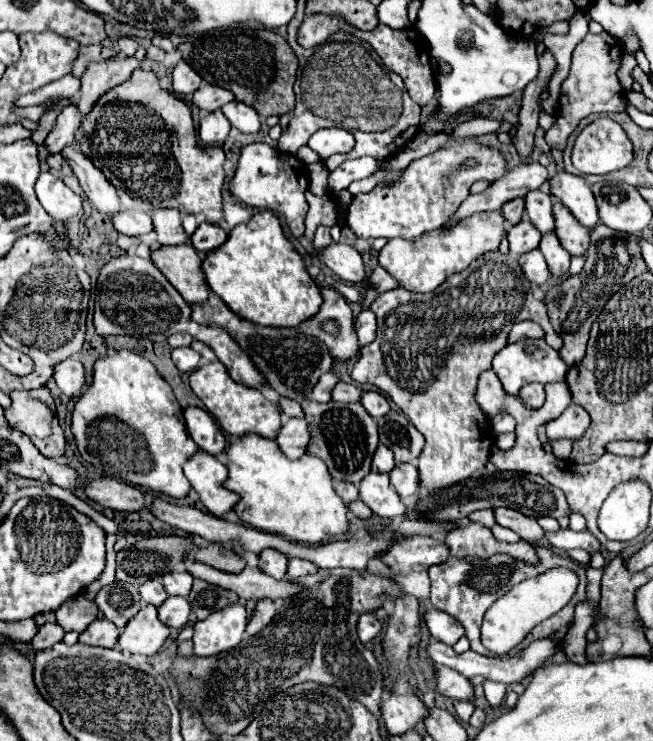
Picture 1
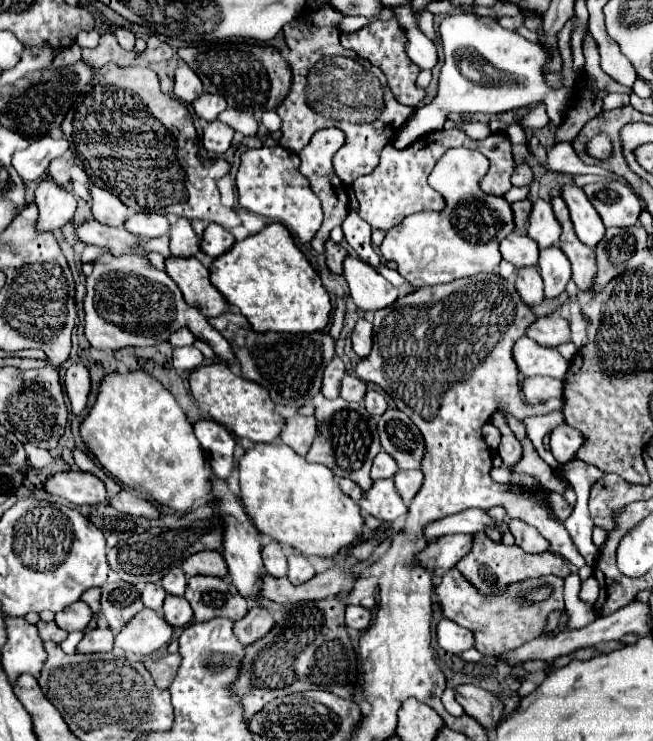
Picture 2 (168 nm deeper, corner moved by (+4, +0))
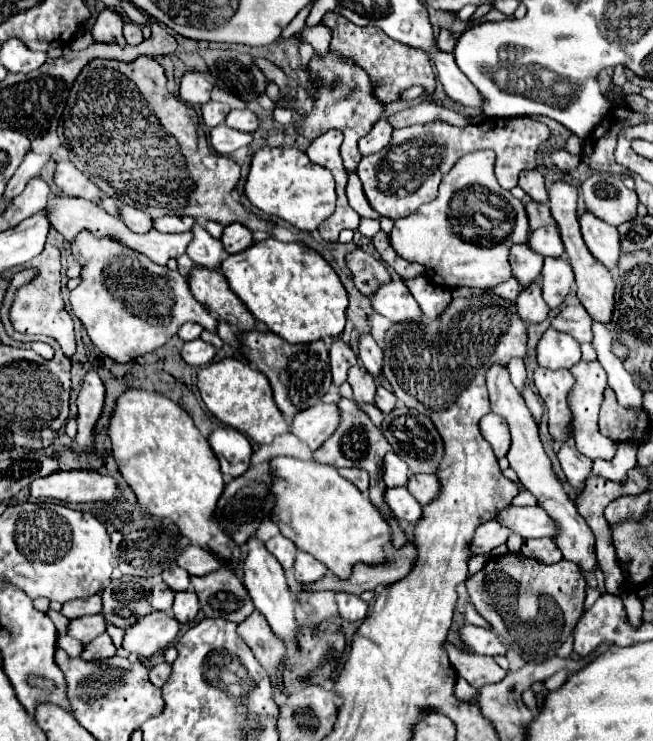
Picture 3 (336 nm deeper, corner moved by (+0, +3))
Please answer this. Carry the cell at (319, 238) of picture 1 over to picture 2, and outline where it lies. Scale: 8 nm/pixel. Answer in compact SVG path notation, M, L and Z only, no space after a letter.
M327 241L325 245L325 255L327 255L327 267L337 273L337 275L343 275L343 261L345 261L345 255L349 255L341 245L333 243L333 241Z

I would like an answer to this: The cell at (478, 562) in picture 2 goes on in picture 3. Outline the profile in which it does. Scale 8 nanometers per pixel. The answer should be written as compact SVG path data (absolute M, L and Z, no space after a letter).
M505 554L487 562L477 574L469 574L465 588L471 604L493 626L493 630L507 640L509 648L523 656L525 662L533 664L557 656L557 650L583 614L585 578L581 568L569 560L541 564L539 560L529 560L521 554Z

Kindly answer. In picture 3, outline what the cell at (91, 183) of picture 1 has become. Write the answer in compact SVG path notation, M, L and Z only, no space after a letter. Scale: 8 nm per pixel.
M119 204L119 214L117 218L121 218L125 222L125 226L133 232L147 232L151 230L151 216L147 216L145 212L133 208L133 206L125 206L125 204Z

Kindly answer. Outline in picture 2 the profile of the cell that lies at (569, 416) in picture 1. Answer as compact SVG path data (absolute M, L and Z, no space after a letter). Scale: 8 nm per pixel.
M567 423L551 431L551 453L561 465L571 463L581 445L583 445L583 435L577 429L569 427Z

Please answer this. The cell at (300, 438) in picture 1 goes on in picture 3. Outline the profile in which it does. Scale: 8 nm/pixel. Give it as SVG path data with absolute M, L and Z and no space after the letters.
M315 404L313 408L297 412L291 422L291 432L311 450L317 450L335 432L337 424L339 412L335 404Z

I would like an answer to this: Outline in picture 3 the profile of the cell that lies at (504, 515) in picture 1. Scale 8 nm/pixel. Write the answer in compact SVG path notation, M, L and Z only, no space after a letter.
M545 538L523 540L521 554L529 556L529 558L535 558L535 560L539 560L543 564L555 564L555 562L559 562L563 558L561 550L555 546L555 542L553 540L545 540Z

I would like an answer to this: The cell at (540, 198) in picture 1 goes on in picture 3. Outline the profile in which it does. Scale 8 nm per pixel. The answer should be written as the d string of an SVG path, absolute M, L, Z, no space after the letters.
M555 224L541 226L531 234L529 246L539 252L541 256L561 256L563 254L563 242L559 238L559 230Z

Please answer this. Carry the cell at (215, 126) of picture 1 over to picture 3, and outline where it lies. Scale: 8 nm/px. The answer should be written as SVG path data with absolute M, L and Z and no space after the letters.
M219 124L217 128L211 130L211 146L215 148L215 152L227 156L233 150L241 148L241 146L249 146L253 140L251 134L245 134L241 130L233 130L227 124Z

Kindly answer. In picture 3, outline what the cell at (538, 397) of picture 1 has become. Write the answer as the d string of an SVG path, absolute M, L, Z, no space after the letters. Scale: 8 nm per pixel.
M537 368L533 374L533 384L543 398L549 414L549 432L553 438L565 442L571 438L569 420L571 412L567 408L567 394L573 388L573 376L569 370L545 370Z

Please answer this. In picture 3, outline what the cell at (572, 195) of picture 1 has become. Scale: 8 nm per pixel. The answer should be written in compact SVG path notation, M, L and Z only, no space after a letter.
M583 210L583 214L579 216L579 224L589 252L613 272L617 268L617 258L621 254L617 228L605 224L603 220L597 220L597 216L593 216L589 210Z

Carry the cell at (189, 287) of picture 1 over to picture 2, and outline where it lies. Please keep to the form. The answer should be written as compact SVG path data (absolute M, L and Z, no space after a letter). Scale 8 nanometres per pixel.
M169 257L165 261L165 267L191 307L197 307L205 317L219 317L223 313L229 313L229 303L219 293L219 289L213 287L213 283L209 281L209 271L195 257Z

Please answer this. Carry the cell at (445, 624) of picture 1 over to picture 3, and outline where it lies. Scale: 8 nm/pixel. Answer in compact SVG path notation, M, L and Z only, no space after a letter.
M471 624L461 626L459 628L459 638L475 654L497 656L497 654L505 654L507 652L507 648L499 642L497 634L493 634L491 630L479 628L479 626L471 626Z

